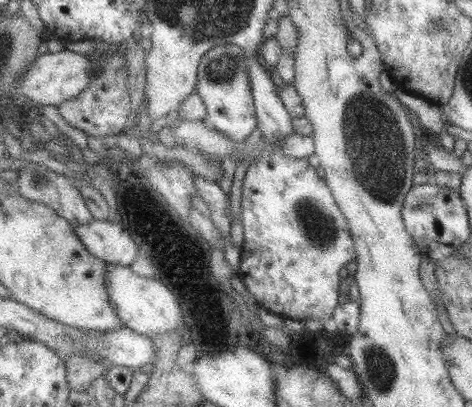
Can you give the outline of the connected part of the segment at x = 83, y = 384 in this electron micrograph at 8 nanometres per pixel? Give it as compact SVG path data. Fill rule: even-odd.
M73 354L68 360L70 383L75 391L87 391L91 384L101 376L105 376L110 368L107 362L95 362L93 357L89 359L80 354Z

